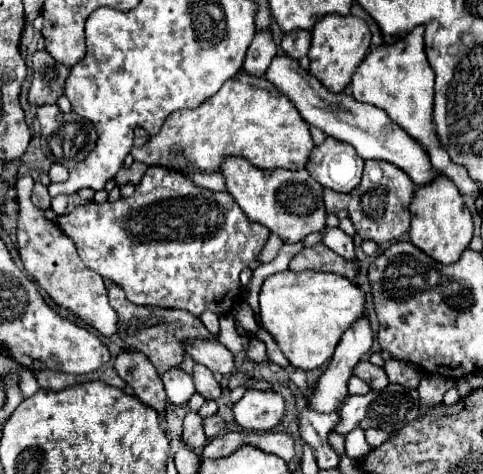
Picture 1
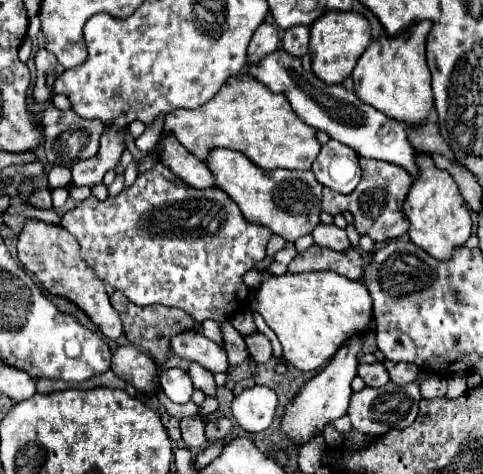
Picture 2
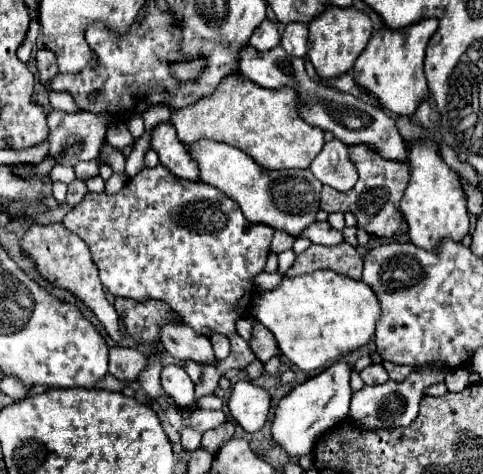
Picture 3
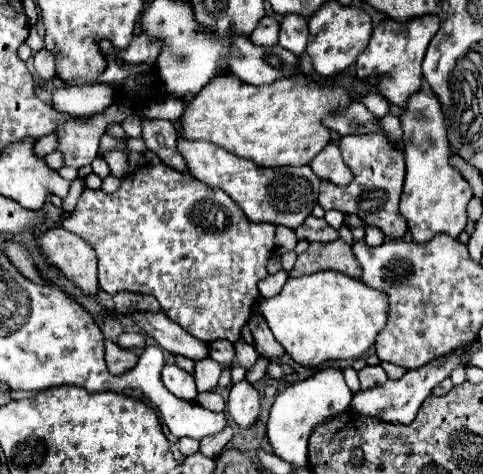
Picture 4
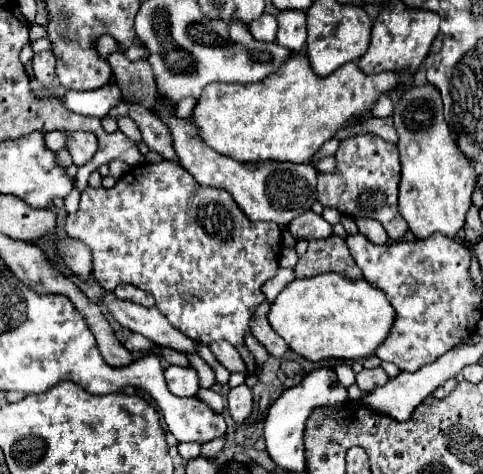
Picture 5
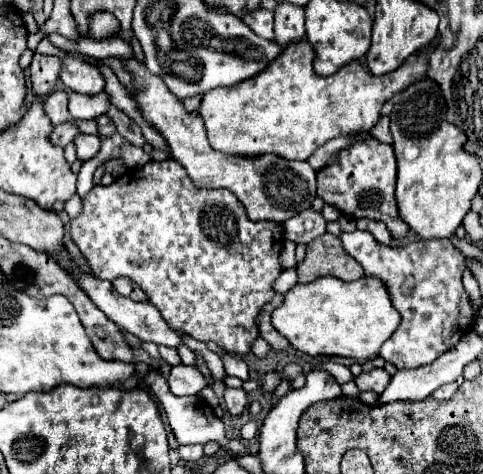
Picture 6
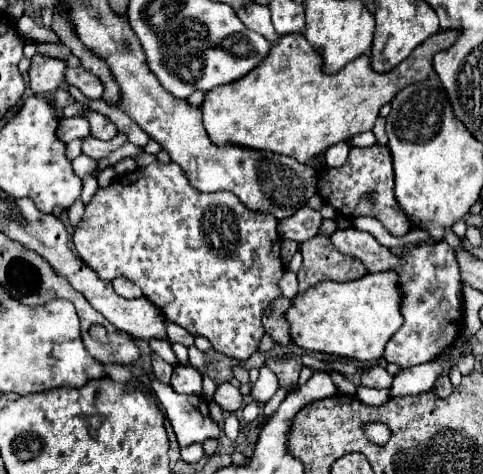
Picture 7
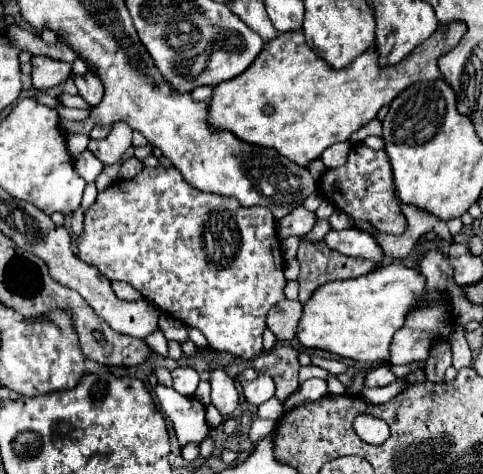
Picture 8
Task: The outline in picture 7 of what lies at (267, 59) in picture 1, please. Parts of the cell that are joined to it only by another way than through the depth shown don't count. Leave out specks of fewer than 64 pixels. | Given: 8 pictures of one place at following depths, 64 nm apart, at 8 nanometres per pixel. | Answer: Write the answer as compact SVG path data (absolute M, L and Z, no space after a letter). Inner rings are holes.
M248 4L248 8L242 8L240 12L236 12L238 18L254 32L262 34L266 40L270 40L272 44L278 42L280 36L276 36L276 30L272 28L270 22L270 10L266 6L260 4Z

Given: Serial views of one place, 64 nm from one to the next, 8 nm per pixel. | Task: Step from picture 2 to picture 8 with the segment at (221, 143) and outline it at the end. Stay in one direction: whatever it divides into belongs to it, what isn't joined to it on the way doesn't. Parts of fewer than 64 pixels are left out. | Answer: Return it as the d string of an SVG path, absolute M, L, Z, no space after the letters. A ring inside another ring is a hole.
M452 22L448 28L438 28L438 32L426 44L414 48L400 64L392 68L380 68L376 64L376 50L366 50L342 70L330 68L320 56L316 56L316 52L306 44L304 34L300 30L278 34L274 40L270 40L270 44L264 46L264 52L260 52L258 60L252 64L252 68L248 68L248 72L244 72L244 76L238 76L236 80L228 80L228 84L218 84L214 88L212 98L208 102L206 120L216 130L230 130L232 134L236 134L236 138L248 144L274 148L288 160L306 166L312 160L320 158L320 154L328 146L348 140L352 132L374 120L378 110L390 104L394 96L398 96L410 84L440 78L438 58L450 52L464 34L466 26L462 22Z

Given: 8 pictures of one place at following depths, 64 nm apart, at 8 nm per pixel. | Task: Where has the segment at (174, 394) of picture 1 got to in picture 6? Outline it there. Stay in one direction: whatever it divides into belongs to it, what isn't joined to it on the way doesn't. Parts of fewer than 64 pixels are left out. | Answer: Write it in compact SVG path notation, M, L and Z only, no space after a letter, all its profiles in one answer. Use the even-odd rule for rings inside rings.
M174 366L168 374L168 386L176 396L194 396L206 386L204 376L194 366Z

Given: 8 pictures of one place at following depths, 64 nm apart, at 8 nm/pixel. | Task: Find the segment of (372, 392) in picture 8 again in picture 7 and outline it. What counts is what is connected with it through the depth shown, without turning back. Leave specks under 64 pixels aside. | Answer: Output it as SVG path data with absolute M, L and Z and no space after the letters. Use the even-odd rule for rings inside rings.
M360 386L356 392L356 398L368 406L380 406L384 402L388 402L388 390L376 390L376 388L364 388Z

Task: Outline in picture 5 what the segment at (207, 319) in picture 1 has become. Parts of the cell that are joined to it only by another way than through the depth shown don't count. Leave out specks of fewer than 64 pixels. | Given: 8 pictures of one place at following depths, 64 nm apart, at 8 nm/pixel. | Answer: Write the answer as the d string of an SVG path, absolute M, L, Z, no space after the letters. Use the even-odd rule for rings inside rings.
M216 340L210 344L210 350L212 354L216 356L216 360L226 366L230 372L246 372L246 366L244 366L244 360L240 358L238 350L226 342L226 340Z

